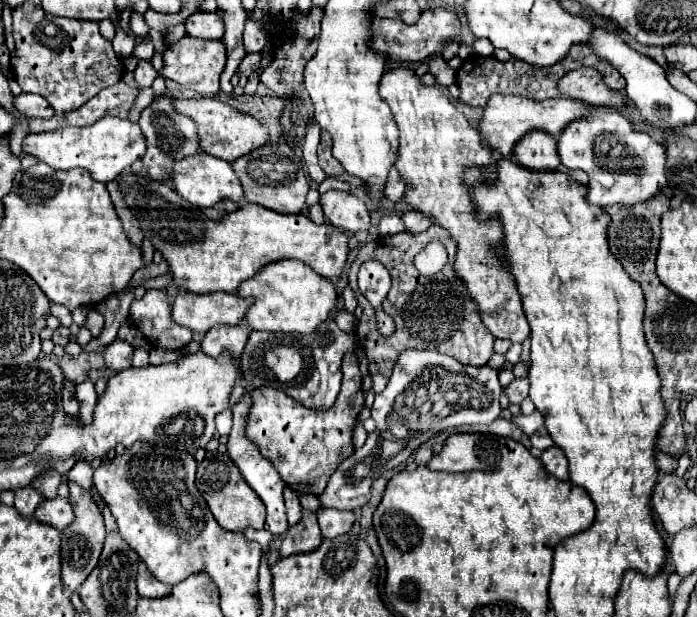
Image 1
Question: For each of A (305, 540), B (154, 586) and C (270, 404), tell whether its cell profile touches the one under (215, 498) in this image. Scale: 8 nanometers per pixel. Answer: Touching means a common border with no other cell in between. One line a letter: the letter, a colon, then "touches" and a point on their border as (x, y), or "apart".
A: apart
B: apart
C: apart

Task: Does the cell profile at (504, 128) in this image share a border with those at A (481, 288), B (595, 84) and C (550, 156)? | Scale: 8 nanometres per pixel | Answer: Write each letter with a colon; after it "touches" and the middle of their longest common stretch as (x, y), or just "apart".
A: touches (488, 147)
B: touches (578, 100)
C: touches (533, 130)

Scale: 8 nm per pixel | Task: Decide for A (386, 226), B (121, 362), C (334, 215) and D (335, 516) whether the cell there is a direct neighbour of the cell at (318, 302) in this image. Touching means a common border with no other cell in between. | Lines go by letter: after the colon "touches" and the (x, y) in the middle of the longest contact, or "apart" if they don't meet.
A: apart
B: apart
C: apart
D: apart

